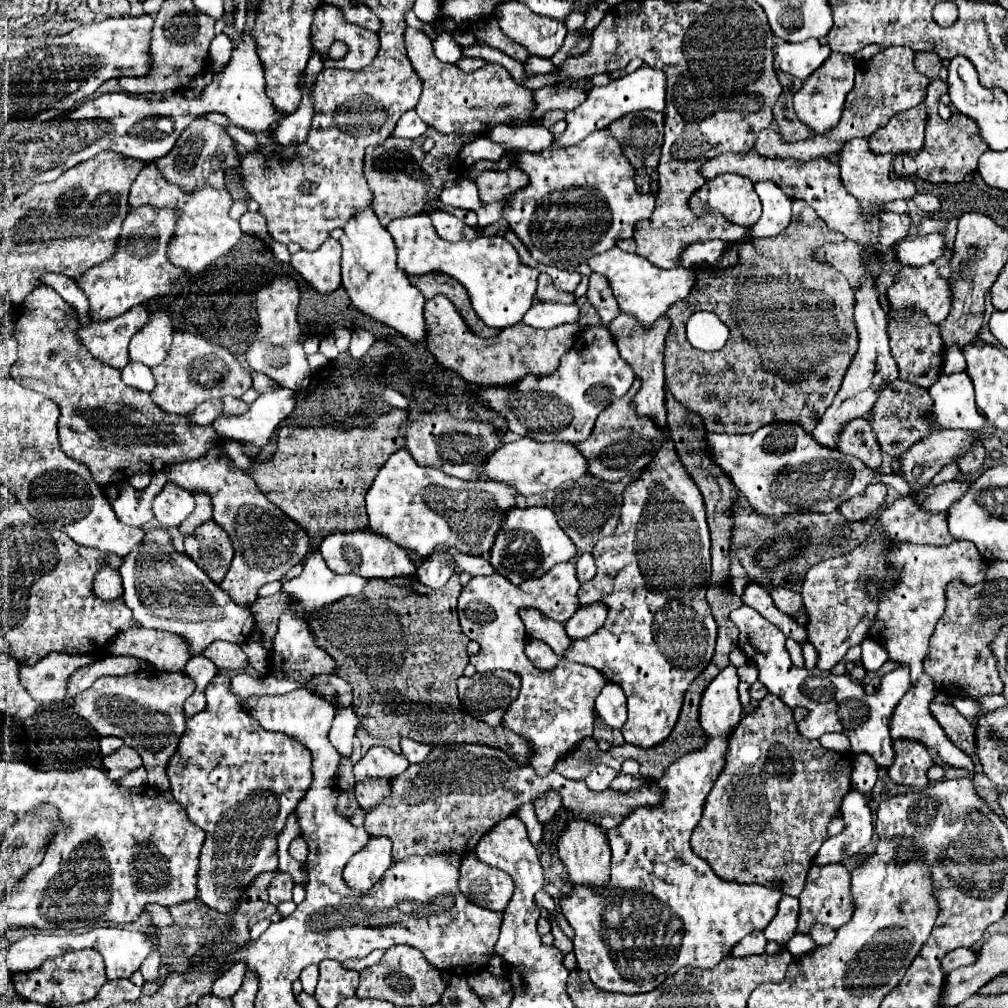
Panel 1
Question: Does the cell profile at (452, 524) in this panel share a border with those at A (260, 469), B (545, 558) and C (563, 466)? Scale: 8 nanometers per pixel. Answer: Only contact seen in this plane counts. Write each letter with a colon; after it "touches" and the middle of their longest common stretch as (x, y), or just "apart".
A: touches (373, 481)
B: touches (499, 529)
C: touches (502, 483)

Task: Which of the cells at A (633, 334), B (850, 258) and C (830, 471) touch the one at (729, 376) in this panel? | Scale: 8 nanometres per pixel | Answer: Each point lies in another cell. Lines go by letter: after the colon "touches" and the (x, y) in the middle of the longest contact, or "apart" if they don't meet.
A: touches (664, 351)
B: touches (831, 265)
C: touches (761, 427)

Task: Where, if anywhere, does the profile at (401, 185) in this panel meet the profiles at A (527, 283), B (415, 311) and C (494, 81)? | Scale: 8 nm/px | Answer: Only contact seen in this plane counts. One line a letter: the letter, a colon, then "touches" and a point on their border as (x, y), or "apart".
A: touches (404, 216)
B: touches (377, 216)
C: touches (451, 133)

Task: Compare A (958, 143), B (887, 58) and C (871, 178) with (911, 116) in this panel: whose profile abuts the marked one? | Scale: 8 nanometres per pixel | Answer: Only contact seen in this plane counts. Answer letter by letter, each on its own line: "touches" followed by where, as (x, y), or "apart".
A: touches (924, 135)
B: touches (894, 115)
C: touches (883, 153)

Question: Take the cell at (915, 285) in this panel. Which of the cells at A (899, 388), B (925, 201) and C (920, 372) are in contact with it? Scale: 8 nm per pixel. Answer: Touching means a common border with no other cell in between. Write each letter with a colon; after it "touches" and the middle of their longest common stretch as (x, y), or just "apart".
A: apart
B: apart
C: touches (915, 311)

